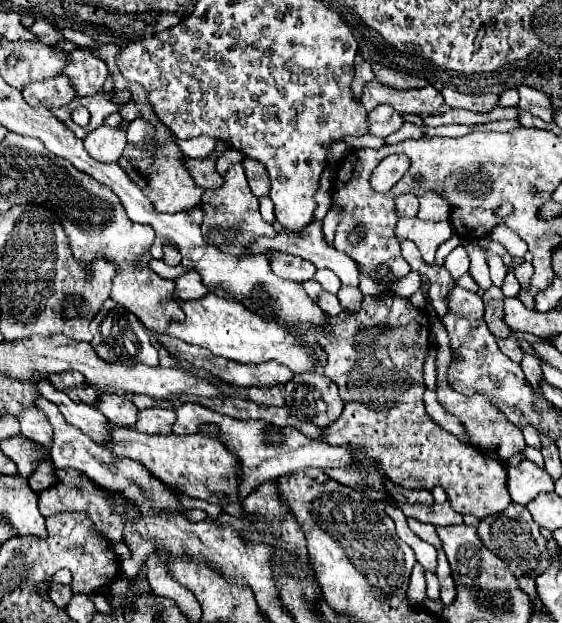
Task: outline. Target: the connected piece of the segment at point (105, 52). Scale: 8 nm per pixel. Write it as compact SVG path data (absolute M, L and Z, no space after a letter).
M68 28L66 32L62 30L62 34L64 34L66 40L72 40L72 42L76 42L76 44L82 46L82 48L84 48L84 46L98 48L100 60L104 60L104 62L108 64L108 72L114 76L114 90L122 90L122 88L132 90L132 98L140 104L140 114L142 114L142 118L146 118L148 122L152 122L152 124L156 126L156 142L158 142L156 154L150 156L146 150L138 150L138 148L134 148L132 144L128 144L128 146L124 148L124 152L122 152L122 156L120 156L118 164L120 164L120 166L128 172L128 176L142 188L142 192L152 200L152 204L154 204L154 208L156 208L158 212L180 212L180 210L184 210L184 208L196 206L196 204L200 202L202 194L204 194L204 188L194 182L192 174L188 172L188 168L186 168L186 164L184 164L184 152L182 152L182 150L178 148L178 144L176 144L176 136L174 136L172 130L156 116L152 104L148 102L148 90L146 90L144 86L136 84L136 82L128 82L128 80L122 76L120 68L116 66L116 54L120 52L120 48L118 48L116 44L98 44L98 42L94 42L90 36L86 36L84 32L74 30L74 28Z

